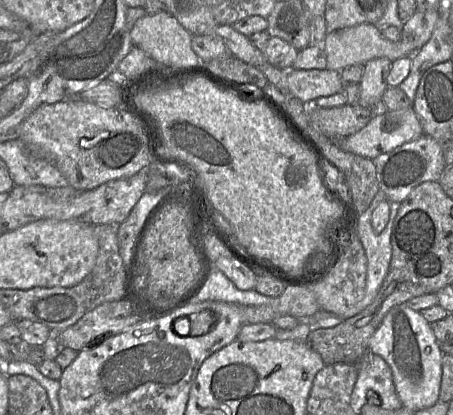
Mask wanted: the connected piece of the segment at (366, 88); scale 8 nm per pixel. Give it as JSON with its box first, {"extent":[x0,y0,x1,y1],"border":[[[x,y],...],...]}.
{"extent":[359,58,392,108],"border":[[[377,58],[368,61],[364,65],[364,73],[360,81],[359,105],[370,108],[382,96],[388,88],[387,78],[392,62],[387,58]]]}

